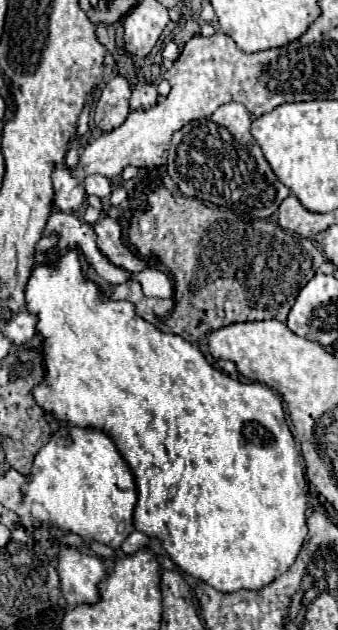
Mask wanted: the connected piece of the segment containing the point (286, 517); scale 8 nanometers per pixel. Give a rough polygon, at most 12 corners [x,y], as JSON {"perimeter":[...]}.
{"perimeter":[[75,249],[39,265],[35,401],[105,431],[135,529],[221,593],[283,575],[307,479],[279,395]]}

